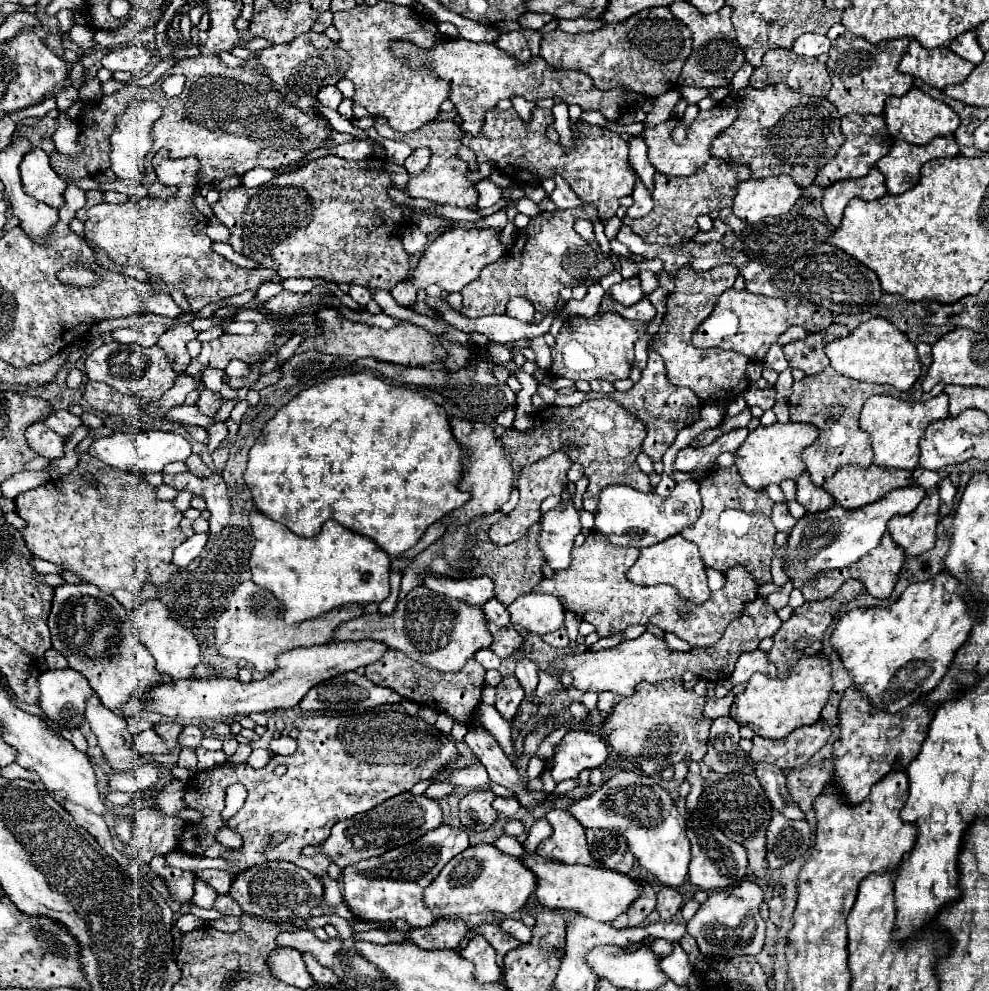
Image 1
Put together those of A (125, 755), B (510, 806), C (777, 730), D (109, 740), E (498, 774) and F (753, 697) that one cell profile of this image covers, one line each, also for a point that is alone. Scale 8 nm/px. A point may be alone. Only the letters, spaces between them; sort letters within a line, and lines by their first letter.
A D
B
C F
E

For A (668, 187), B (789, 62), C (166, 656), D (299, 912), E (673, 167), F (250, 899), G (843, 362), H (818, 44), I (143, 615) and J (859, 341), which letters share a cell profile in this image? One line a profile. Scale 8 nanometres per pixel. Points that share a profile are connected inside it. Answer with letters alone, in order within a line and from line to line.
A
B
C I
D F
E
G J
H

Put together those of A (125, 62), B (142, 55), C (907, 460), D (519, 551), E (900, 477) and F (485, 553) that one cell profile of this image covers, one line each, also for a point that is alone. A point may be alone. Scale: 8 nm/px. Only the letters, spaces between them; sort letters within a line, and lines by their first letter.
A B
C
D F
E

